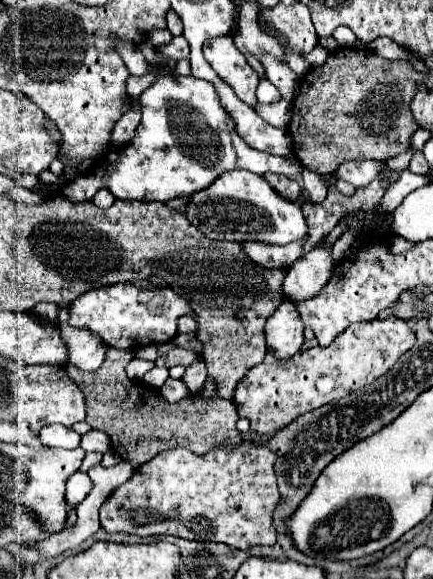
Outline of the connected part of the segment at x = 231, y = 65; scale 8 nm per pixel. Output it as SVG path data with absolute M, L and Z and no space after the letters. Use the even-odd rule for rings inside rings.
M217 36L203 44L205 60L213 66L213 70L235 90L235 94L249 106L255 106L255 90L259 84L257 72L245 62L243 54L235 46L231 36Z

